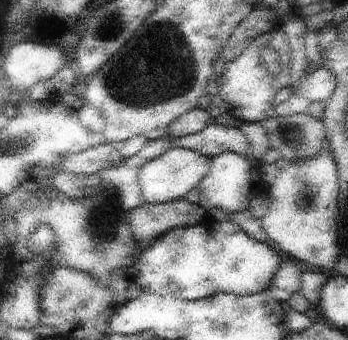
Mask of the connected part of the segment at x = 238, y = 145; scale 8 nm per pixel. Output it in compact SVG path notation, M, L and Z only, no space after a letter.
M214 121L199 133L180 138L171 137L170 147L189 148L210 158L225 152L251 155L251 144L238 127L218 125Z

